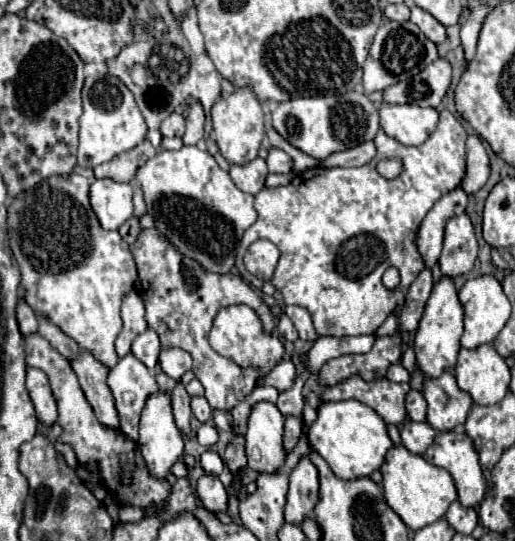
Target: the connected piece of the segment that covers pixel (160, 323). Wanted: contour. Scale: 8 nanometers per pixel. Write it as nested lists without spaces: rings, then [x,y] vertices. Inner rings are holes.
[[[143,229],[137,241],[129,247],[133,259],[137,263],[137,273],[141,281],[141,297],[145,301],[145,321],[147,327],[157,331],[163,349],[183,349],[193,357],[193,373],[205,387],[205,399],[213,409],[233,409],[241,399],[245,399],[257,385],[255,369],[241,369],[233,361],[221,357],[209,345],[209,329],[211,321],[221,307],[229,307],[233,303],[249,305],[261,315],[263,327],[271,333],[275,327],[275,319],[269,311],[269,305],[263,301],[261,293],[249,287],[239,275],[225,273],[209,273],[193,259],[187,261],[157,229]]]

